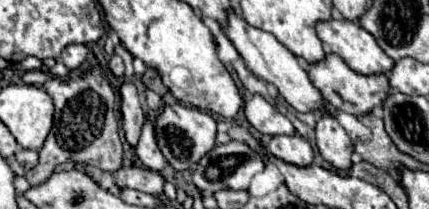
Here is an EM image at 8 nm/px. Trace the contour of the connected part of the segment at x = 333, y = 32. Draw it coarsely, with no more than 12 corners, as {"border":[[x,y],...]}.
{"border":[[331,19],[317,35],[359,75],[395,65],[359,23]]}

